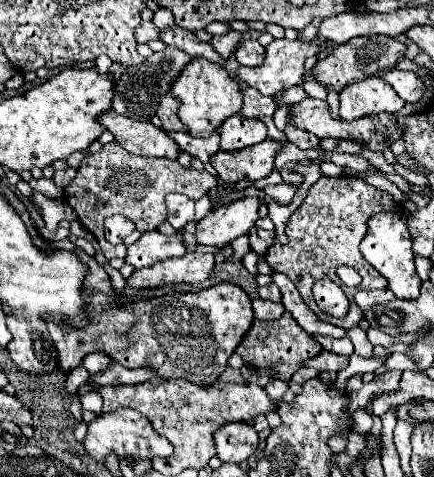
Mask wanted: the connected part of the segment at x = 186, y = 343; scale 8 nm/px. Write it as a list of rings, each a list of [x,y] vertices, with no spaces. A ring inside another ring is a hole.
[[[81,248],[77,256],[83,258],[91,270],[85,278],[85,288],[91,296],[89,312],[95,314],[95,318],[87,330],[71,330],[55,320],[47,320],[49,334],[59,352],[59,366],[63,366],[65,372],[79,368],[87,354],[103,352],[127,368],[149,366],[155,368],[161,378],[185,378],[199,386],[209,386],[225,370],[227,358],[235,352],[255,320],[251,298],[237,284],[223,282],[199,292],[169,292],[147,300],[127,300],[127,296],[113,290],[109,274],[93,256]],[[99,300],[103,300],[103,306],[95,304]]]

